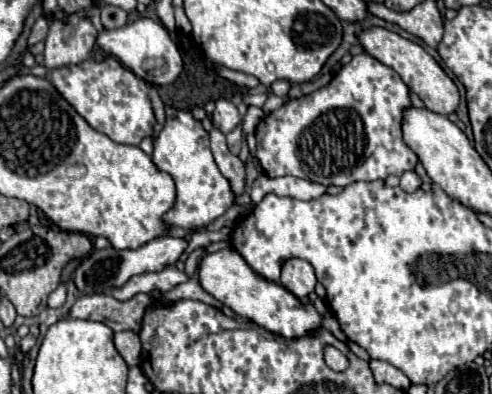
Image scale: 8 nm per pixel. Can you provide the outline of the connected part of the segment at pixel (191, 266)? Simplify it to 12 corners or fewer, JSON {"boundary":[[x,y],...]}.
{"boundary":[[196,249],[186,259],[188,277],[196,273],[198,261],[206,253],[204,249]]}

